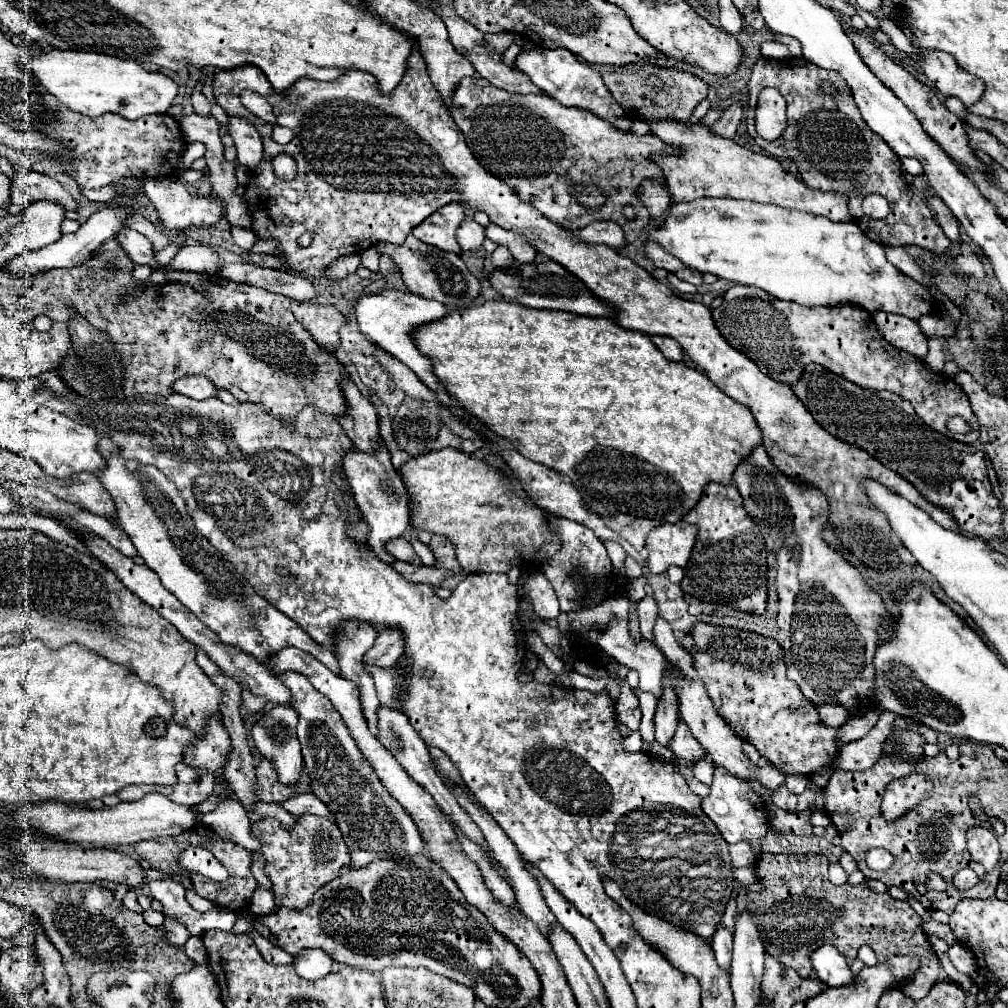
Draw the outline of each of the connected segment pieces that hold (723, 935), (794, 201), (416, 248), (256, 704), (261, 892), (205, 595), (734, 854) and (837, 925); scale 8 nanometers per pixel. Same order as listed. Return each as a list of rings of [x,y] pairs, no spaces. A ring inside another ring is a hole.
[[[724,924],[718,926],[718,930],[712,938],[712,950],[714,950],[718,966],[728,970],[730,968],[730,958],[732,958],[732,934],[724,928]]]
[[[648,122],[648,124],[652,134],[662,138],[668,146],[680,148],[680,154],[654,156],[656,164],[664,170],[664,178],[676,202],[694,200],[702,196],[742,198],[742,200],[752,200],[762,204],[776,204],[790,210],[820,214],[830,218],[832,222],[852,220],[846,206],[848,198],[844,194],[818,192],[806,188],[806,184],[798,180],[794,174],[784,172],[784,168],[776,158],[748,152],[744,146],[736,144],[734,140],[714,134],[706,124],[682,124],[682,122]]]
[[[412,234],[406,236],[406,242],[402,242],[402,246],[392,246],[388,242],[380,242],[380,244],[376,244],[376,250],[380,254],[388,254],[400,268],[406,288],[410,292],[422,294],[424,298],[438,300],[448,308],[466,308],[480,294],[478,278],[470,270],[466,270],[466,264],[458,254],[438,250],[436,246],[430,246],[430,244],[414,238]]]
[[[244,688],[244,692],[242,692],[242,704],[246,706],[248,712],[256,714],[258,710],[262,710],[262,708],[266,706],[266,700],[264,700],[264,698],[258,698],[258,696],[254,696],[254,694],[250,694],[250,692]]]
[[[256,888],[254,890],[254,896],[252,896],[252,904],[250,904],[250,910],[256,914],[256,916],[266,916],[270,912],[274,912],[276,904],[274,904],[274,894],[270,890],[264,890],[264,888]]]
[[[100,440],[98,450],[106,458],[106,470],[98,472],[96,476],[116,502],[122,530],[130,536],[144,562],[160,576],[162,586],[172,592],[192,614],[196,614],[198,620],[218,632],[222,642],[238,646],[260,662],[266,662],[268,656],[284,646],[296,646],[318,658],[332,672],[340,674],[332,650],[314,642],[294,620],[258,596],[234,570],[234,566],[224,560],[202,534],[198,534],[186,512],[182,496],[162,472],[158,472],[154,466],[124,460],[112,440]]]
[[[738,842],[730,846],[730,858],[732,858],[732,866],[740,868],[740,866],[750,866],[754,860],[754,846],[750,846],[750,842]]]
[[[762,852],[754,864],[754,872],[758,876],[758,882],[764,886],[762,892],[758,894],[750,894],[750,896],[740,896],[736,898],[736,916],[750,910],[750,914],[754,914],[754,922],[758,926],[758,932],[762,934],[762,942],[766,942],[766,952],[776,958],[778,962],[794,968],[798,974],[802,974],[802,978],[808,978],[812,972],[812,960],[810,954],[814,950],[818,950],[820,946],[824,946],[826,942],[834,944],[838,948],[838,952],[846,958],[856,958],[858,948],[860,946],[870,946],[876,956],[878,962],[888,962],[888,958],[892,956],[912,956],[918,958],[920,968],[914,976],[914,980],[908,980],[900,986],[900,990],[910,996],[912,1000],[920,1000],[924,998],[930,988],[934,986],[934,982],[938,980],[938,956],[934,954],[928,936],[922,934],[922,920],[920,916],[910,908],[908,902],[900,902],[894,900],[890,894],[878,894],[876,890],[868,888],[866,884],[844,884],[844,886],[834,886],[828,880],[828,858],[824,854],[812,854],[810,858],[806,858],[804,854],[770,854],[770,852]]]

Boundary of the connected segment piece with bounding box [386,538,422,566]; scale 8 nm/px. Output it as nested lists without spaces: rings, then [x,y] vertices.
[[[396,538],[396,540],[390,540],[388,544],[386,544],[386,550],[396,558],[396,560],[404,560],[404,562],[410,562],[410,564],[414,564],[414,566],[422,566],[422,560],[418,558],[418,554],[414,552],[414,548],[412,548],[412,544],[408,542],[408,540],[404,540],[404,538]]]

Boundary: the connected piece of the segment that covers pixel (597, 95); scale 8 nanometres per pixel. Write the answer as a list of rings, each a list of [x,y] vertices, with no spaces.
[[[530,48],[530,50],[522,50],[516,56],[516,68],[522,70],[544,94],[558,100],[560,104],[586,108],[586,110],[594,112],[596,116],[612,122],[622,132],[630,130],[632,120],[626,120],[626,114],[624,114],[622,106],[618,106],[618,102],[612,98],[610,90],[602,82],[602,76],[592,66],[588,66],[586,62],[580,62],[570,50],[566,50],[566,48],[554,48],[554,50]]]

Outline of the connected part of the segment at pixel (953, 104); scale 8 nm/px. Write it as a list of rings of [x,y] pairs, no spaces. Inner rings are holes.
[[[950,98],[950,100],[946,100],[944,104],[946,104],[946,108],[950,108],[950,112],[954,112],[954,114],[960,116],[960,118],[968,118],[968,116],[970,116],[968,108],[966,108],[962,102],[958,102],[958,98]]]

